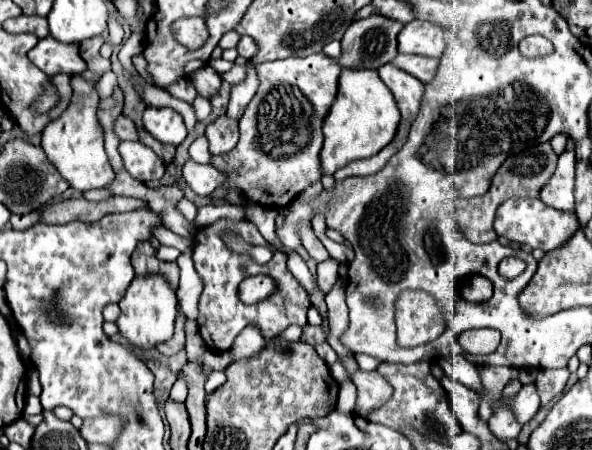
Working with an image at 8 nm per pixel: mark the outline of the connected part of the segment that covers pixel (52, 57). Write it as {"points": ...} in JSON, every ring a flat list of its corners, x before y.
{"points":[[52,36,42,38,30,52,28,58,48,76,54,74,82,74,86,70,84,60,80,58,80,50,74,44,60,44,52,40]]}

